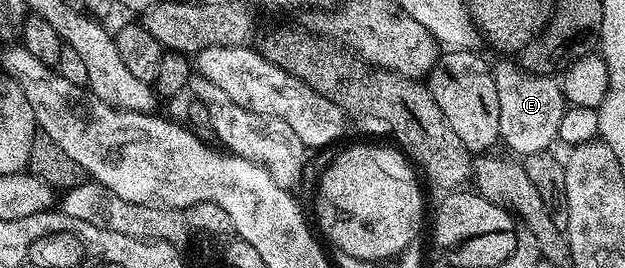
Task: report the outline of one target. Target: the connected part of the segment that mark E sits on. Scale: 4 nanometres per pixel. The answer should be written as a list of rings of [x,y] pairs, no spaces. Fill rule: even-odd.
[[[502,59],[499,65],[493,66],[494,82],[496,83],[496,99],[500,99],[500,131],[498,132],[501,144],[507,145],[514,153],[525,155],[541,153],[551,148],[550,144],[556,141],[561,117],[567,111],[566,98],[562,96],[562,86],[553,76],[541,73],[530,73],[517,60]]]

